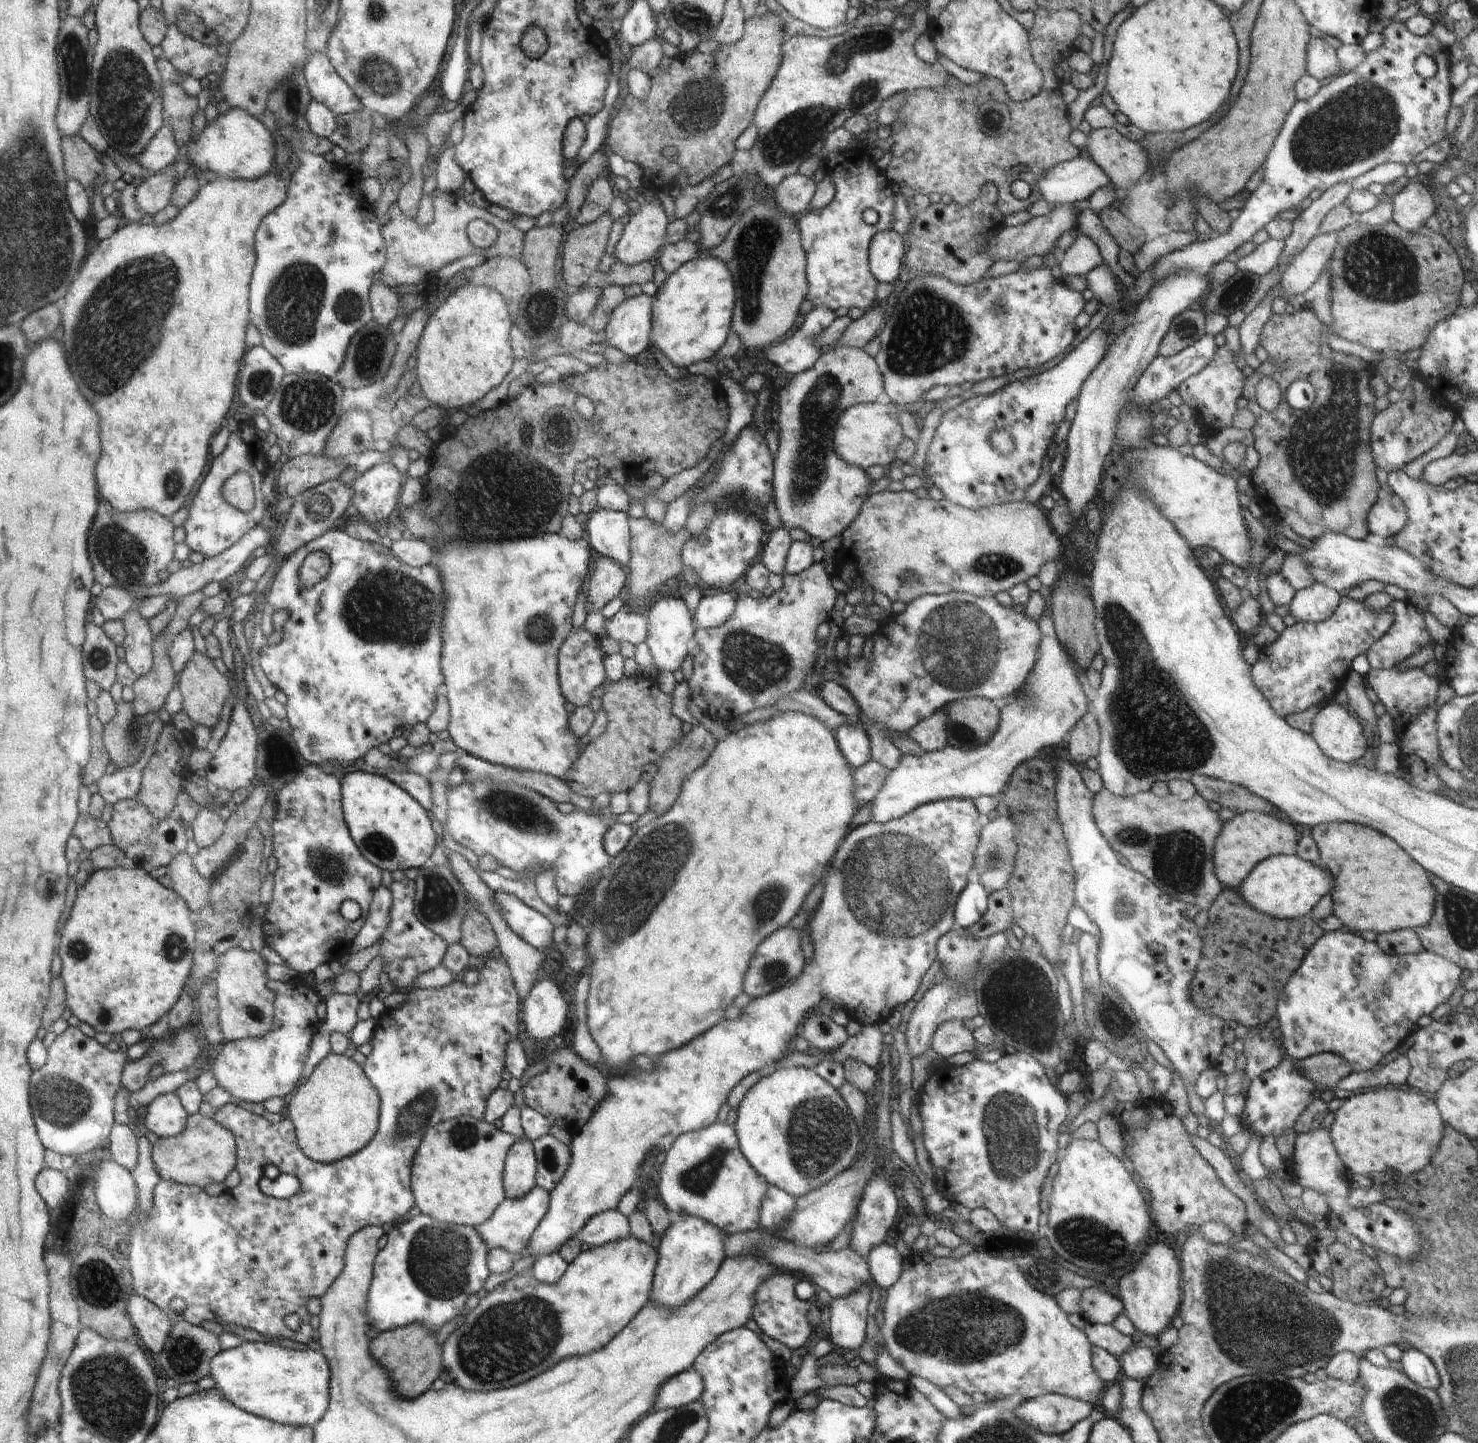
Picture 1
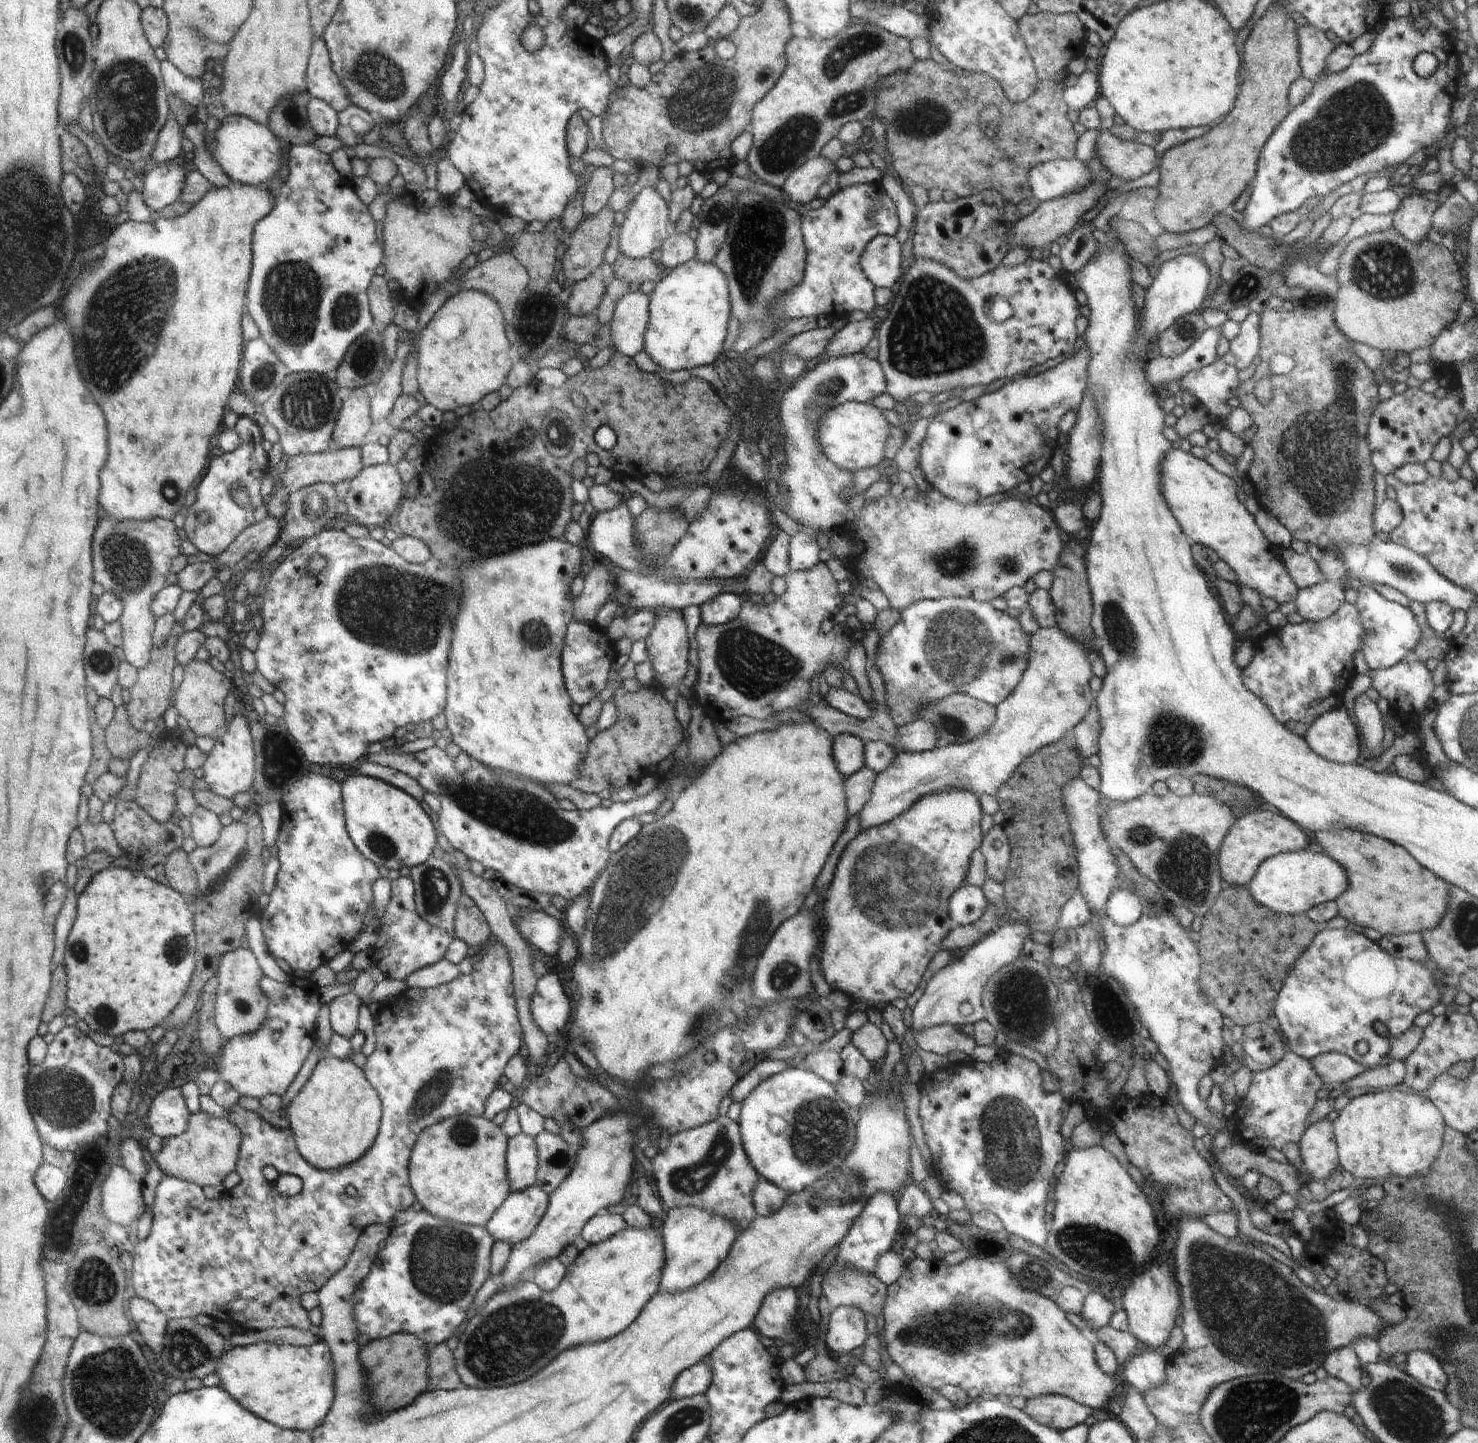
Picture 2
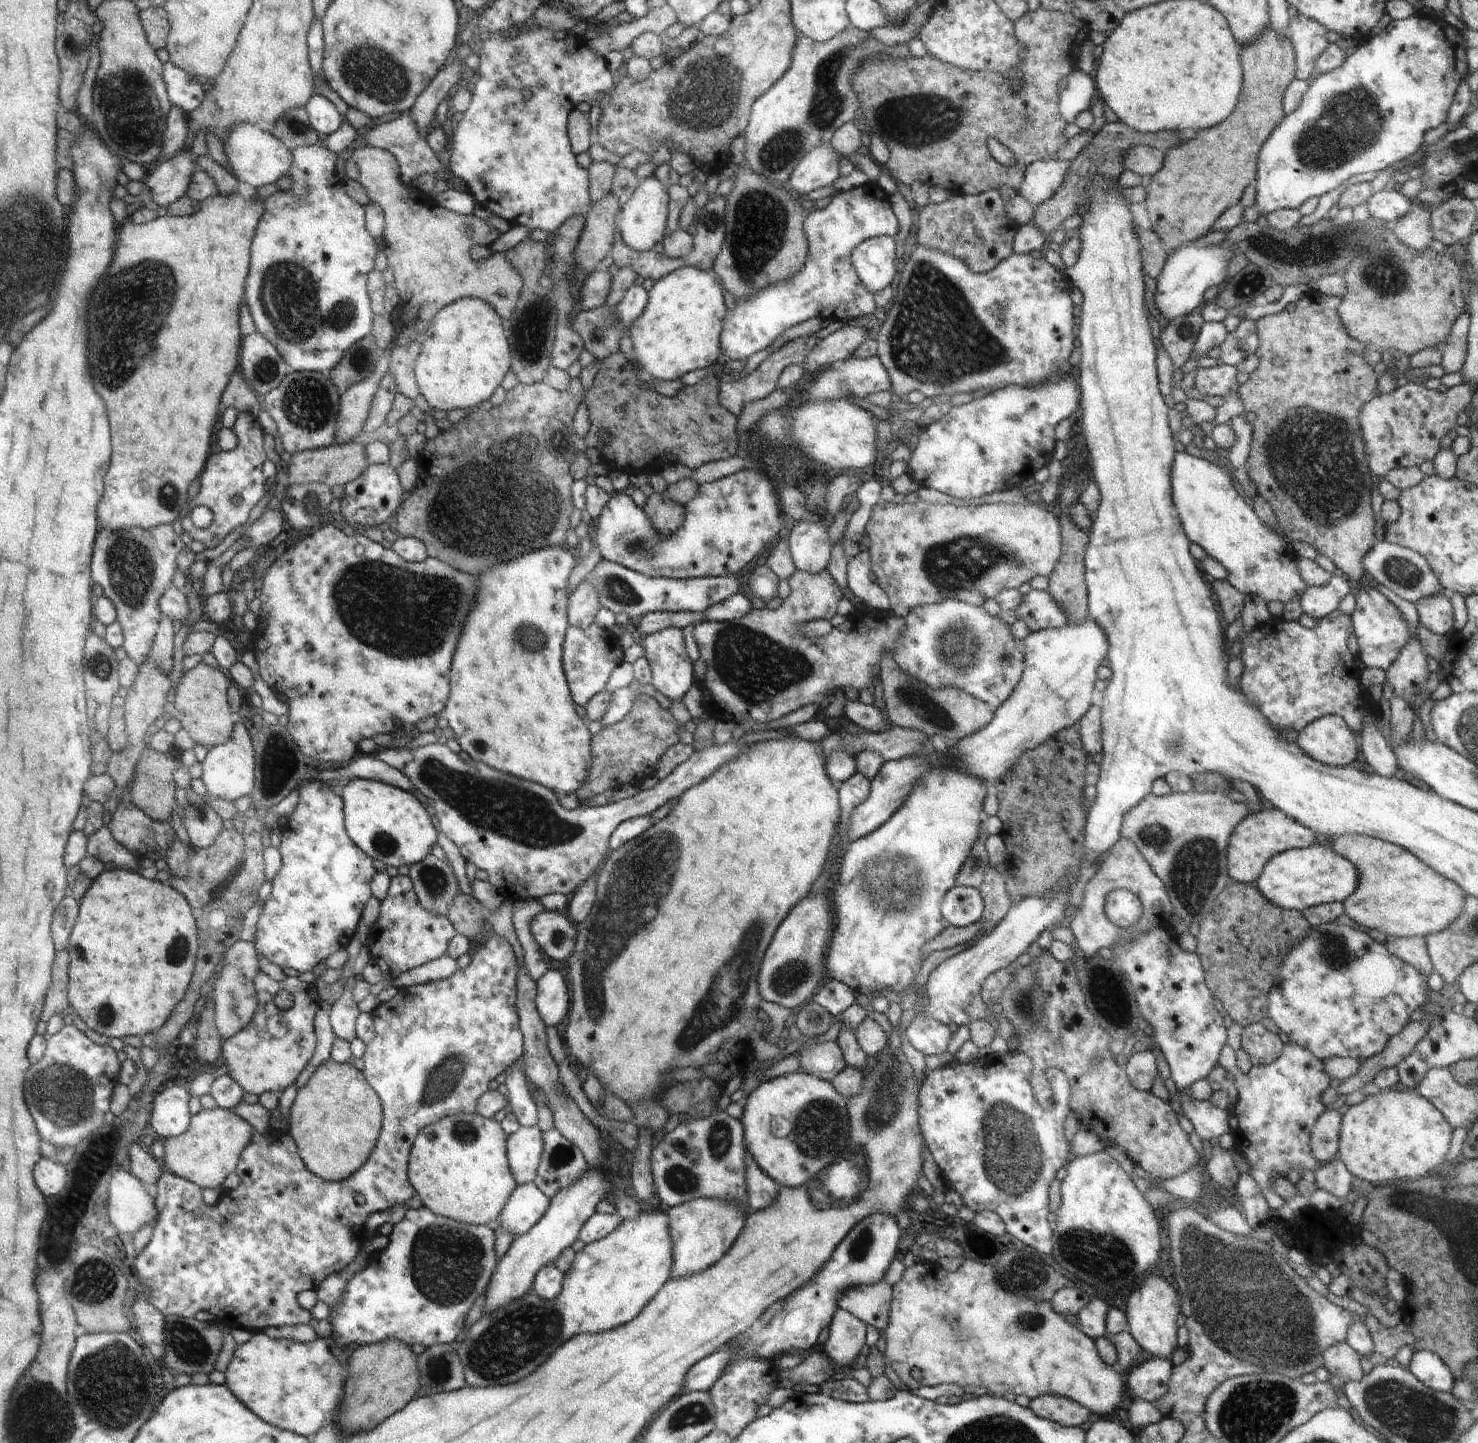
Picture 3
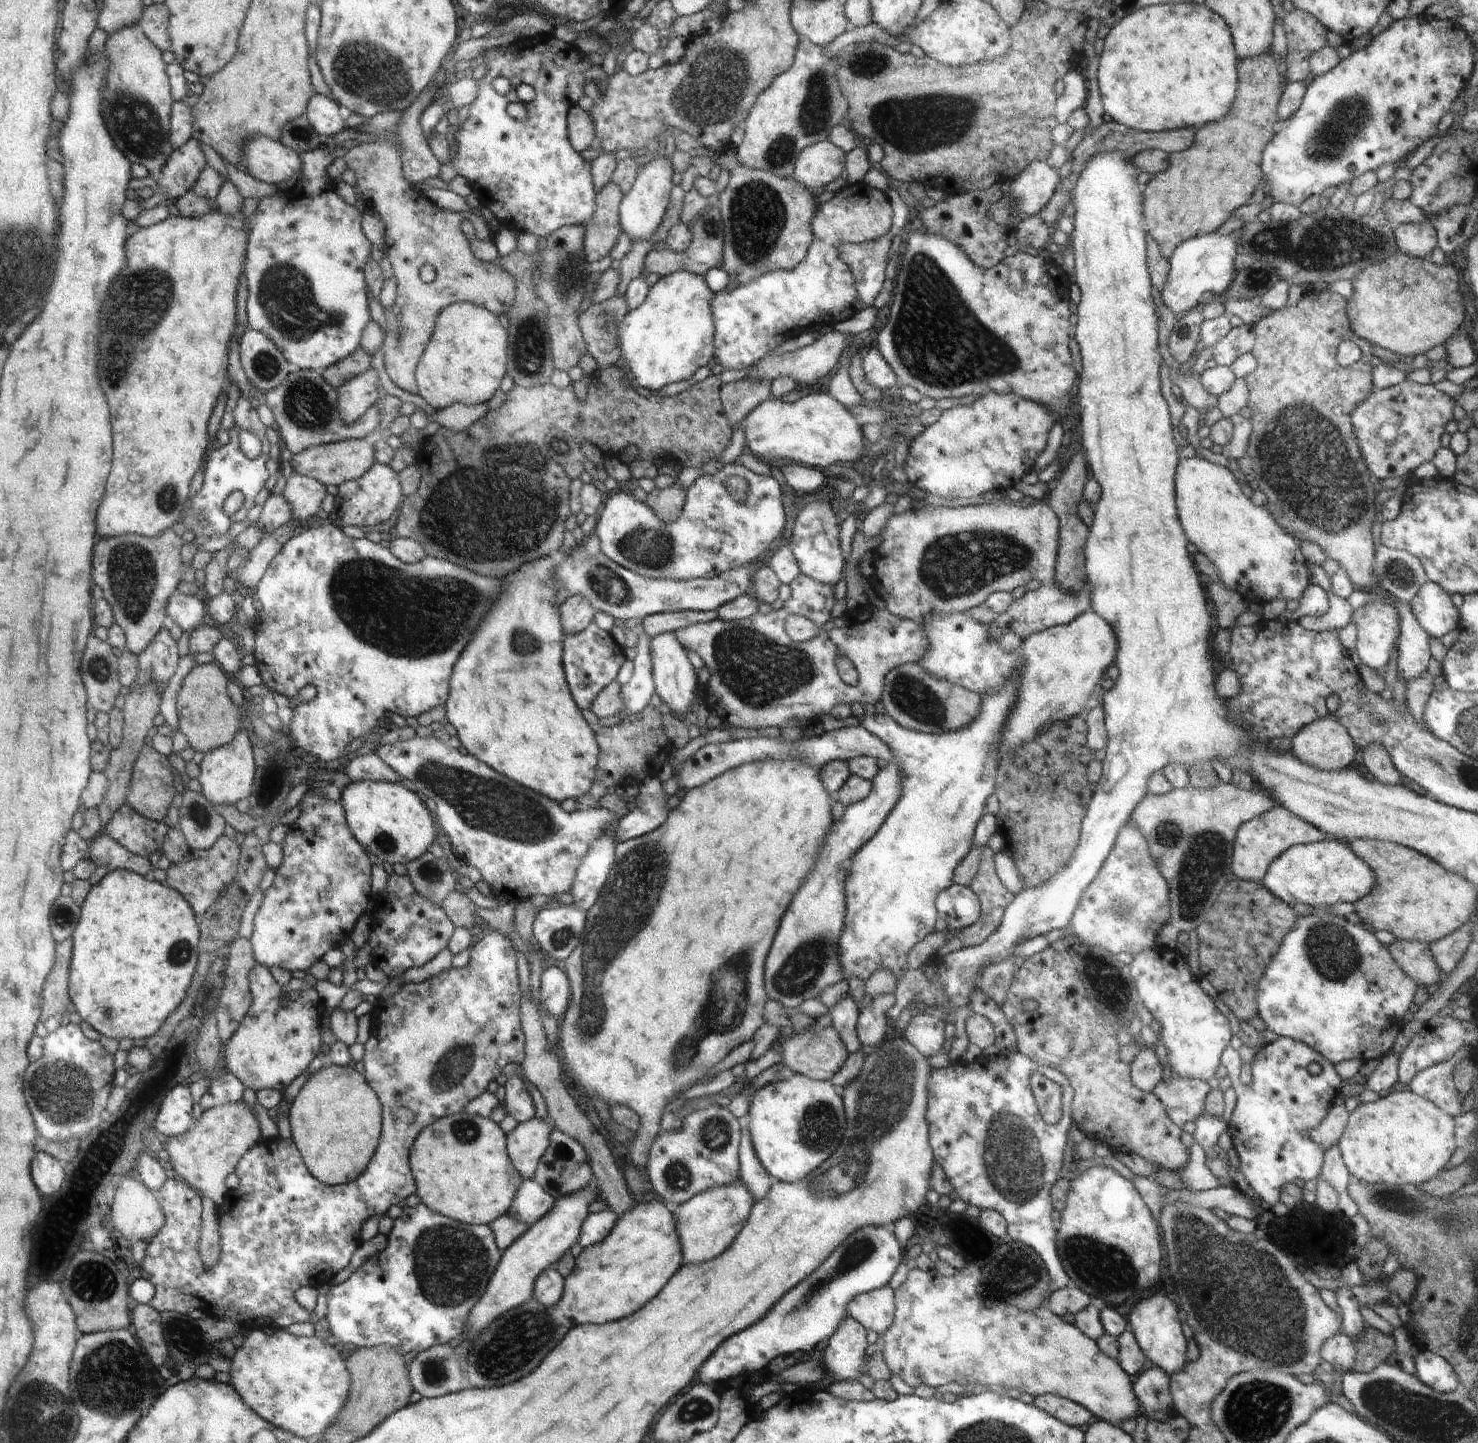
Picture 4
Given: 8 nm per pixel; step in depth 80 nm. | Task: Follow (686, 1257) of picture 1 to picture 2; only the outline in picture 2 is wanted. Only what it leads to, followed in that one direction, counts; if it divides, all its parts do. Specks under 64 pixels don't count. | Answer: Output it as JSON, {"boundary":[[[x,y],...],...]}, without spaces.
{"boundary":[[[700,1207],[669,1209],[663,1221],[661,1238],[666,1262],[658,1292],[686,1292],[692,1286],[704,1282],[730,1254],[730,1248],[740,1234],[729,1219],[713,1215]]]}

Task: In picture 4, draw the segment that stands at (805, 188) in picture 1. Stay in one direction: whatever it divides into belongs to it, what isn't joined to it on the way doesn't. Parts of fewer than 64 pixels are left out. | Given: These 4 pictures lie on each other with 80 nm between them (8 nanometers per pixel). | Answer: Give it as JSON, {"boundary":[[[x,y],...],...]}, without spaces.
{"boundary":[[[820,141],[806,148],[798,157],[793,178],[811,189],[834,180],[844,162],[844,152],[830,141]]]}

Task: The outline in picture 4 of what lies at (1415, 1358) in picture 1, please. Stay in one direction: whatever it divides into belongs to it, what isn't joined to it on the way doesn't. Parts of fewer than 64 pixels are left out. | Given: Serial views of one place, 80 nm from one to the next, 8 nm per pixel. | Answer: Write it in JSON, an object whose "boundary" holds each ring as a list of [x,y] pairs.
{"boundary":[[[1421,1349],[1417,1354],[1415,1366],[1416,1378],[1435,1391],[1449,1393],[1460,1389],[1457,1374],[1440,1355]]]}

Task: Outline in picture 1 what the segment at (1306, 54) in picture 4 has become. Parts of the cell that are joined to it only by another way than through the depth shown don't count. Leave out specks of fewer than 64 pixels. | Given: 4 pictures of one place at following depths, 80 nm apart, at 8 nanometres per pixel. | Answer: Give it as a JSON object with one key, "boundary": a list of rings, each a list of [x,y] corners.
{"boundary":[[[1314,38],[1307,44],[1307,73],[1324,82],[1340,74],[1341,64],[1337,50],[1321,38]]]}

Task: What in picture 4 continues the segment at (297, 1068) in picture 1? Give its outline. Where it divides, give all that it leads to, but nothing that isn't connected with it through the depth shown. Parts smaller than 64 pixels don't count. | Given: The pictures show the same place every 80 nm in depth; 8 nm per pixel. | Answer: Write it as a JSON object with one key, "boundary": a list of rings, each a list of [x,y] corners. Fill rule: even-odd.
{"boundary":[[[257,964],[248,975],[249,987],[252,993],[252,1006],[242,1019],[236,1032],[225,1042],[225,1068],[234,1074],[245,1088],[258,1092],[264,1089],[274,1089],[283,1092],[290,1082],[300,1076],[312,1058],[316,1058],[320,1050],[320,998],[318,992],[308,986],[304,979],[290,979],[286,986],[279,985],[272,977],[269,967]],[[282,996],[286,996],[286,1004],[280,1004]]]}

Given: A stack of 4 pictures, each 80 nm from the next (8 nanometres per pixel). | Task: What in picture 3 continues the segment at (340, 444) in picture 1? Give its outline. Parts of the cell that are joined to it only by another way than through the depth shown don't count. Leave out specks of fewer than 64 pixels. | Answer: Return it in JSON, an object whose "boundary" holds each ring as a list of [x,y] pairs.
{"boundary":[[[390,347],[380,354],[373,374],[362,382],[353,384],[341,396],[341,412],[338,417],[337,442],[361,440],[359,436],[365,428],[372,408],[373,398],[377,394],[382,377],[389,372],[391,358]]]}

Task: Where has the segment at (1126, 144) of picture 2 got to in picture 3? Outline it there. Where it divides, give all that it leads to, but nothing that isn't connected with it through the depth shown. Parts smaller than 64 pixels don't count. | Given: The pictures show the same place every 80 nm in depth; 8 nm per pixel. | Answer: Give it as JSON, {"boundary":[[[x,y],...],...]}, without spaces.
{"boundary":[[[1134,145],[1122,153],[1124,170],[1130,170],[1138,176],[1156,174],[1165,159],[1165,153],[1148,145]]]}

